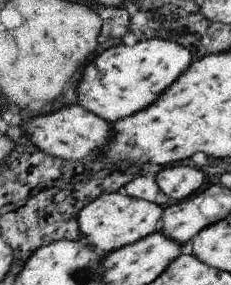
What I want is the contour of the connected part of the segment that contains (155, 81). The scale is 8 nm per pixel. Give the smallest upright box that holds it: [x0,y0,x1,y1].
[78,40,192,123]

